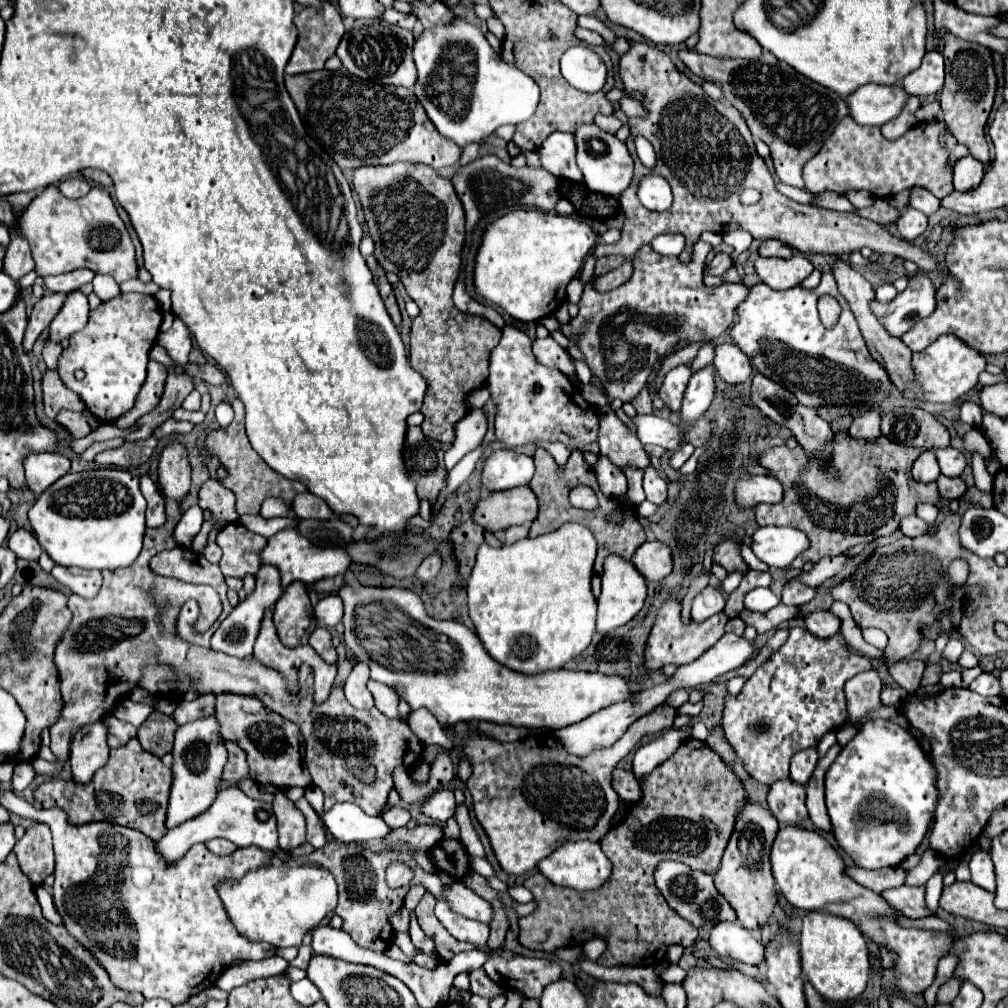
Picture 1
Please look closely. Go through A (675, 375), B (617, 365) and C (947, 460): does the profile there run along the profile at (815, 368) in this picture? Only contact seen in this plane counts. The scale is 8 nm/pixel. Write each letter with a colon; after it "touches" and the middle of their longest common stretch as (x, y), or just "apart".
A: apart
B: touches (735, 310)
C: apart

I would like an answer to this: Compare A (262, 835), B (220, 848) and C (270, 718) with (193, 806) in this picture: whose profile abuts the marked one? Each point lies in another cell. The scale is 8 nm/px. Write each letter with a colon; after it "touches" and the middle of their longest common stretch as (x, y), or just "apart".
A: touches (198, 814)
B: apart
C: touches (219, 727)

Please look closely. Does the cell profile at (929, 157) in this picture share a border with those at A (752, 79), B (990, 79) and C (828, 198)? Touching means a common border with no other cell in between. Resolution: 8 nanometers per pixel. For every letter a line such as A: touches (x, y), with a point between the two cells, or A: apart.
A: touches (819, 149)
B: touches (946, 124)
C: touches (832, 191)

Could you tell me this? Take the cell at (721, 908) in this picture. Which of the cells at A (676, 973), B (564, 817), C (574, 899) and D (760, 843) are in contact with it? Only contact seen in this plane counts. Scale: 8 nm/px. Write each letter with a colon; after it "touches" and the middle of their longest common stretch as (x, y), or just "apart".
A: apart
B: apart
C: touches (668, 902)
D: touches (724, 897)

